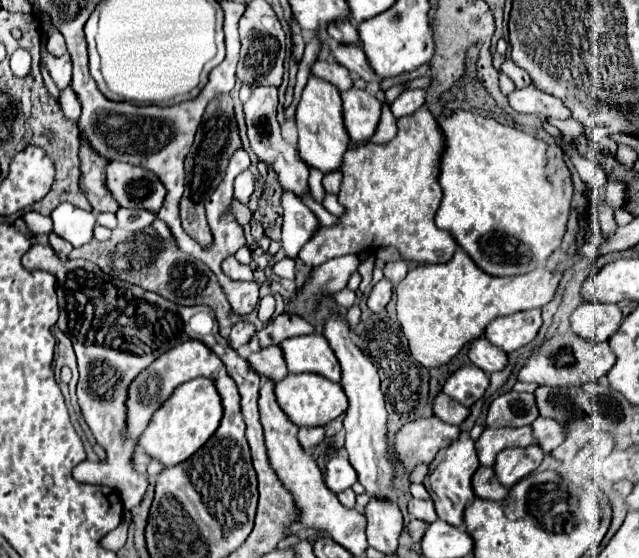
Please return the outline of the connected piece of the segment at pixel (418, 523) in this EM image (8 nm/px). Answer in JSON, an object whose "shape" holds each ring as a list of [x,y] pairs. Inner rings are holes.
{"shape":[[[412,520],[412,522],[408,524],[408,530],[410,530],[410,536],[414,538],[414,542],[420,542],[420,540],[422,540],[426,528],[428,528],[428,524],[424,524],[422,520]]]}

